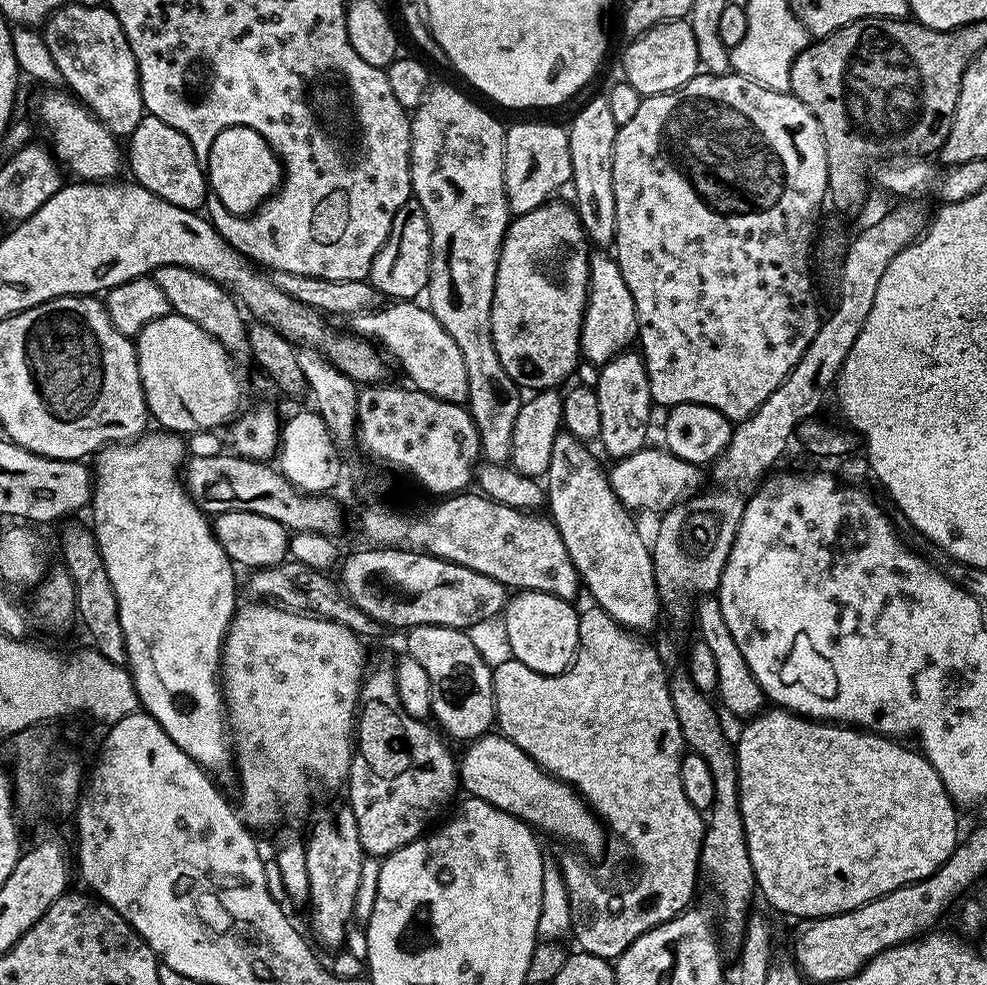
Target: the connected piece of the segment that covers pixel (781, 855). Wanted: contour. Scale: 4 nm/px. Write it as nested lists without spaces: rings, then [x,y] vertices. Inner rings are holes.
[[[779,706],[769,707],[758,716],[753,716],[747,721],[748,724],[740,732],[740,737],[735,737],[734,751],[736,753],[736,769],[738,770],[738,794],[740,795],[740,813],[742,814],[742,826],[746,834],[746,850],[750,854],[750,867],[754,870],[754,878],[756,879],[756,887],[759,895],[764,895],[768,899],[768,904],[772,908],[777,908],[780,912],[785,912],[788,916],[796,916],[795,918],[815,918],[818,916],[833,916],[834,914],[842,914],[854,910],[858,906],[862,906],[866,902],[870,902],[874,898],[882,898],[882,894],[890,894],[890,890],[898,890],[907,884],[916,884],[920,880],[926,880],[928,876],[934,874],[935,871],[943,866],[947,859],[958,845],[958,837],[956,838],[956,812],[957,805],[952,803],[952,797],[949,796],[946,786],[942,782],[942,778],[938,774],[938,770],[934,770],[931,762],[924,757],[915,747],[903,748],[901,741],[896,738],[889,738],[880,735],[878,732],[871,730],[861,730],[855,726],[845,726],[839,722],[825,722],[823,720],[813,720],[806,716],[797,716],[795,712]]]

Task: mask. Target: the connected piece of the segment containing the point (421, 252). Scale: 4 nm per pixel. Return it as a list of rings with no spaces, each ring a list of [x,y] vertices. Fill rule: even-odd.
[[[409,198],[404,205],[394,214],[394,222],[390,226],[390,234],[378,250],[374,262],[370,266],[368,280],[376,287],[381,297],[397,300],[415,301],[416,296],[425,291],[428,286],[428,275],[432,265],[432,235],[430,234],[430,222],[426,222],[426,214],[422,206]]]

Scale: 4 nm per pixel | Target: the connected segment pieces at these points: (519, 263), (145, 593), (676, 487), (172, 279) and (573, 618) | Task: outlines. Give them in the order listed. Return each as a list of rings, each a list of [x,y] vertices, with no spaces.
[[[549,202],[538,206],[529,212],[519,213],[509,223],[504,241],[498,254],[498,270],[496,271],[496,281],[494,282],[494,302],[492,303],[492,341],[494,350],[498,354],[498,362],[502,362],[502,370],[515,382],[522,390],[556,390],[560,383],[571,374],[576,368],[576,363],[581,363],[582,353],[580,350],[580,331],[584,321],[584,307],[588,305],[588,262],[590,259],[590,241],[582,222],[578,218],[575,207],[571,203],[556,204]]]
[[[167,430],[155,431],[149,431],[147,434],[137,436],[136,439],[123,444],[109,444],[107,448],[101,448],[99,452],[95,453],[96,470],[94,466],[90,527],[96,535],[98,550],[102,554],[102,562],[106,566],[106,574],[110,574],[110,586],[114,586],[114,594],[118,598],[118,618],[122,622],[122,634],[126,638],[126,654],[128,655],[126,668],[132,677],[134,690],[138,690],[141,709],[153,716],[158,722],[158,726],[162,726],[162,730],[166,730],[166,734],[170,734],[170,742],[174,742],[174,746],[178,746],[178,750],[185,752],[205,772],[217,774],[216,772],[222,771],[227,764],[229,767],[234,760],[234,748],[230,743],[230,729],[224,707],[222,684],[218,677],[222,672],[224,636],[228,633],[228,627],[232,625],[232,617],[238,611],[236,572],[232,569],[235,568],[233,561],[229,560],[228,555],[222,550],[222,546],[217,542],[216,536],[212,532],[209,517],[197,506],[196,501],[189,496],[187,487],[178,479],[186,464],[184,444],[180,441],[183,439]]]
[[[646,446],[632,455],[621,457],[609,469],[609,480],[611,488],[623,502],[625,509],[638,512],[646,510],[663,514],[679,504],[681,500],[686,500],[695,495],[704,485],[705,471],[696,464],[682,459],[673,451],[666,452]]]
[[[182,266],[157,268],[154,278],[158,282],[158,286],[162,286],[162,294],[166,294],[168,307],[175,315],[190,318],[190,322],[202,326],[202,330],[206,330],[206,334],[220,340],[222,346],[233,354],[249,351],[245,313],[232,293],[227,292],[220,284],[215,284],[210,278]]]
[[[517,591],[504,606],[504,636],[508,639],[511,659],[530,666],[543,676],[564,671],[576,656],[580,612],[571,600],[563,600],[545,592]]]

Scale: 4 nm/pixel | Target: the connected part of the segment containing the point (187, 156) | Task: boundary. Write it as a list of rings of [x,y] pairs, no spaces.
[[[145,115],[142,122],[126,140],[126,164],[132,167],[131,179],[150,190],[158,198],[166,198],[182,210],[200,212],[210,199],[210,189],[205,165],[194,154],[190,138],[174,126],[166,126],[162,118]]]

